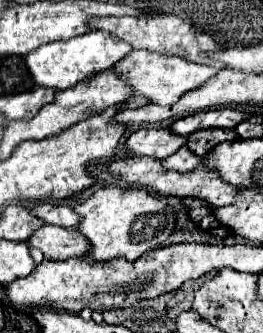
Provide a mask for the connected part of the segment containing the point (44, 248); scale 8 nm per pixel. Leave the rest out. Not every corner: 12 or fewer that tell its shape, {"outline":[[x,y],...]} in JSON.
{"outline":[[39,228],[27,244],[49,260],[87,256],[77,228]]}

